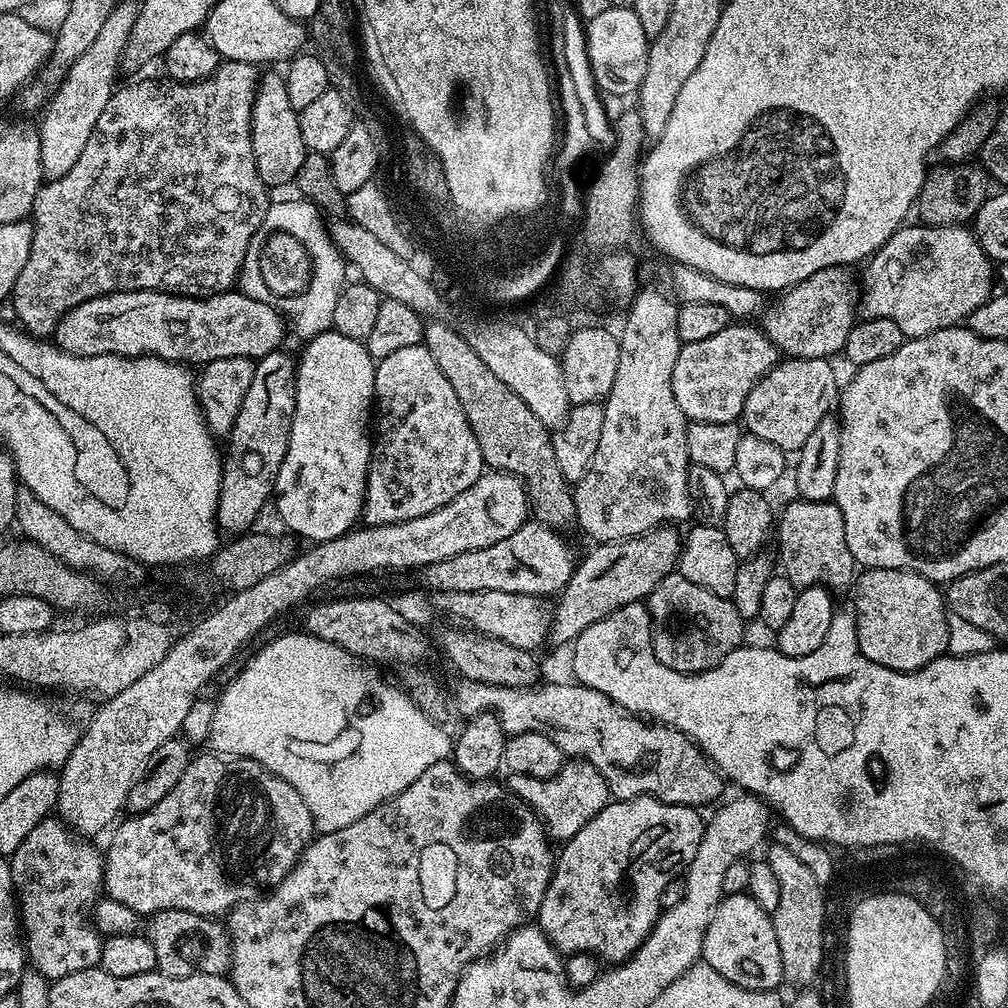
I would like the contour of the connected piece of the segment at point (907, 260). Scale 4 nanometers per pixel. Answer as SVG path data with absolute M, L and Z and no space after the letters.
M913 222L905 223L903 226L901 226L897 232L894 233L893 236L891 236L882 247L879 248L875 254L872 255L872 257L867 261L866 267L868 267L868 273L864 276L864 284L862 280L862 287L859 289L858 292L858 308L861 313L867 318L890 318L890 322L895 322L898 327L902 329L902 334L905 338L911 338L914 336L925 336L926 334L934 334L934 330L942 330L943 328L955 328L957 326L963 325L965 321L968 319L968 315L971 314L974 310L978 310L978 306L982 306L985 304L985 302L988 300L989 296L993 295L994 288L992 288L992 280L994 284L994 264L993 261L988 259L988 256L984 251L982 250L982 246L978 243L976 240L976 233L973 231L971 227L968 226L961 226L958 224L955 224L954 226L942 226L941 228L932 228L929 224L923 223L923 222L915 222L916 224L912 224Z

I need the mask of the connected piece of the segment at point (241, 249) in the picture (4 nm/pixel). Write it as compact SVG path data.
M224 60L214 70L214 74L210 74L210 78L193 84L165 82L163 79L140 80L137 84L128 84L125 88L117 87L113 91L102 116L94 126L93 133L90 134L90 140L79 155L78 162L64 177L48 180L38 189L34 198L30 215L34 221L30 258L26 258L26 266L22 266L22 274L18 274L18 282L14 282L10 297L10 305L16 311L16 320L23 331L33 338L51 337L57 324L70 309L90 298L98 298L111 292L154 288L161 292L202 297L213 296L216 292L227 292L237 283L240 268L246 258L246 250L250 246L250 238L254 238L258 226L262 226L270 203L269 189L256 169L252 145L252 107L256 101L260 78L261 73L257 65Z

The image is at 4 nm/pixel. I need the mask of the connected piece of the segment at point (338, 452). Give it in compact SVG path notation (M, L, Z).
M335 330L317 332L309 340L312 341L305 346L304 353L298 356L296 365L296 409L294 410L294 422L290 430L290 442L286 450L286 458L278 470L278 478L274 489L274 508L276 504L276 512L280 515L281 522L289 528L285 528L289 533L295 534L297 537L305 536L308 542L319 542L333 540L342 534L351 532L353 528L357 527L364 511L366 478L368 477L368 467L372 457L373 437L370 435L370 421L374 416L374 401L376 399L376 364L367 347L361 341L346 338L346 334L338 334Z

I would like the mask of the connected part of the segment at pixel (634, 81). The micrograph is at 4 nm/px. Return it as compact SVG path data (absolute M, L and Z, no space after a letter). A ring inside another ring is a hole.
M613 6L605 10L596 20L586 24L590 66L601 93L609 92L628 98L639 89L647 70L650 41L638 23L638 14L630 8Z

